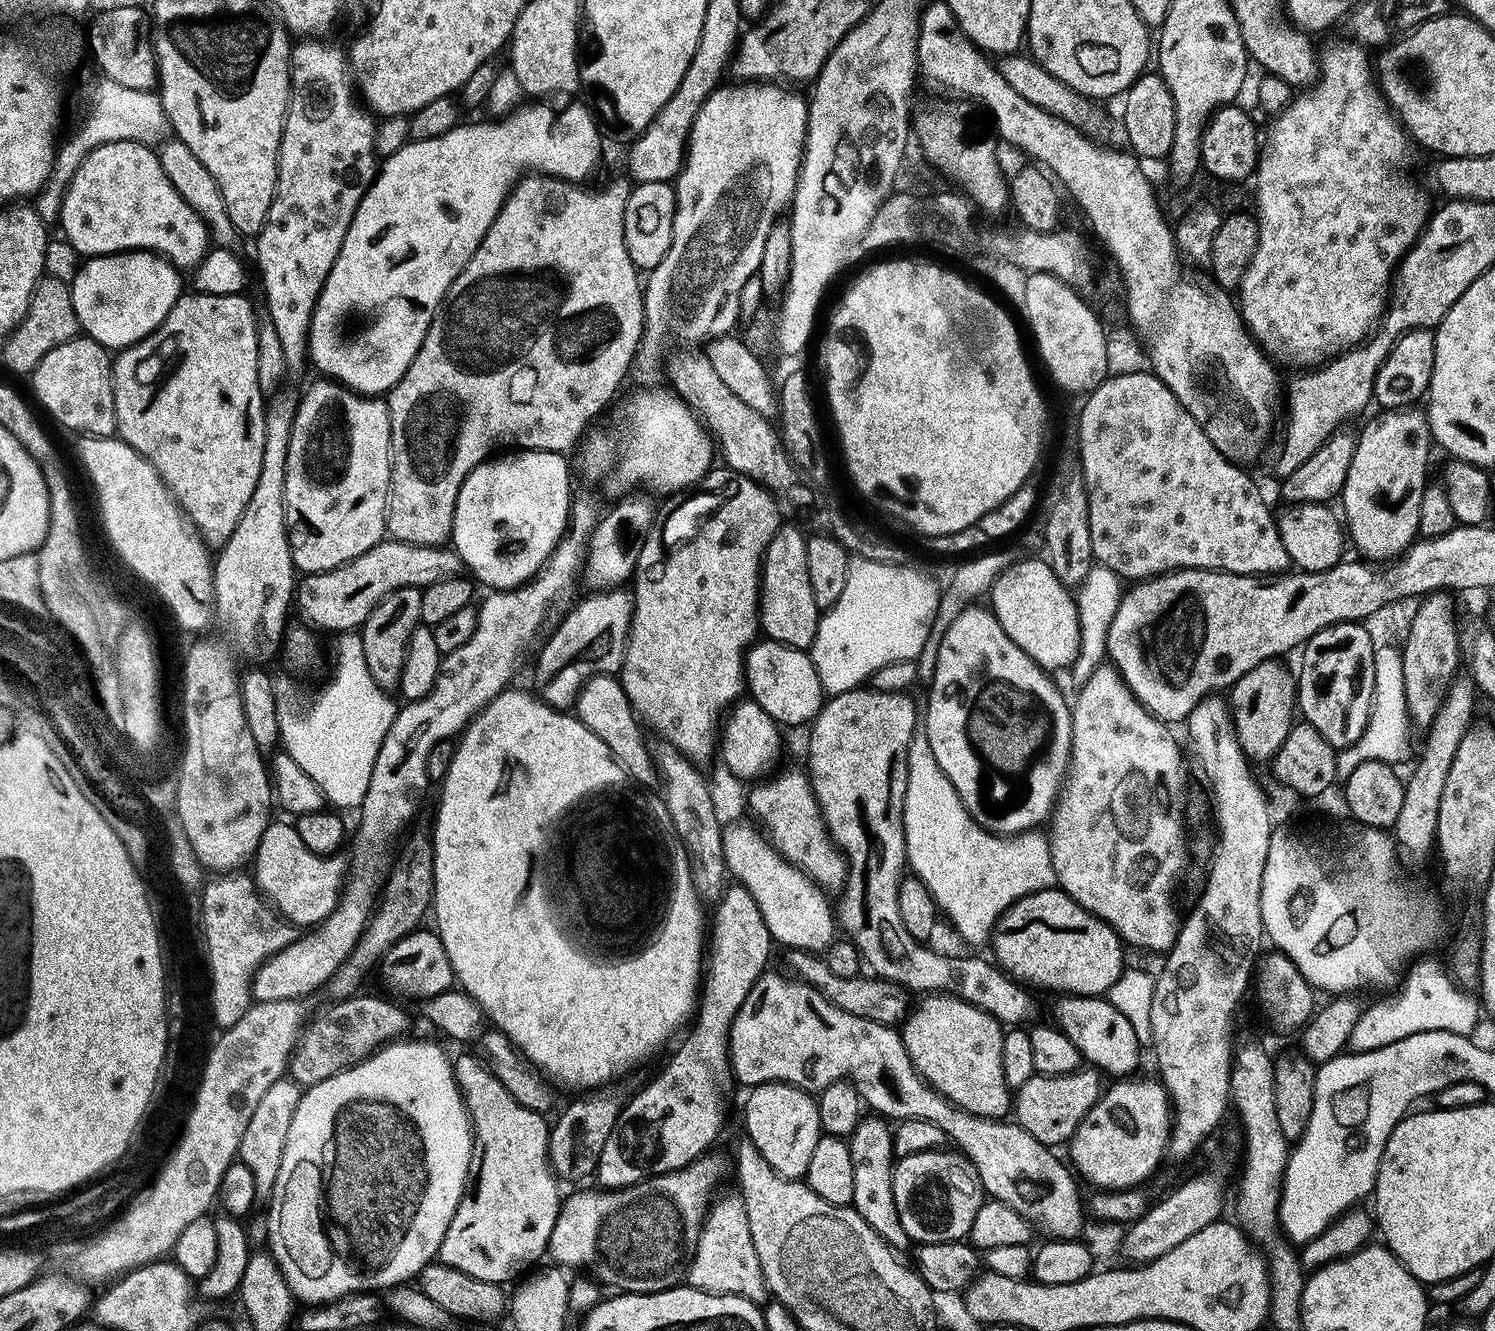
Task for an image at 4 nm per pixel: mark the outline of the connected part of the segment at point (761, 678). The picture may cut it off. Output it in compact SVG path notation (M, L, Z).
M764 638L753 643L744 658L744 678L751 699L758 706L762 706L762 710L766 710L766 714L770 714L770 718L781 726L807 725L816 719L826 699L811 655L803 648L792 648L777 640Z

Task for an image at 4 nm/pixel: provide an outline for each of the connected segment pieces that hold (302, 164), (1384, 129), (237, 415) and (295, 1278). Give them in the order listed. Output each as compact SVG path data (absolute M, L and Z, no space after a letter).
M304 38L300 45L293 47L290 52L290 71L292 73L292 90L288 93L288 113L284 123L284 133L280 139L280 157L276 163L276 193L270 202L270 210L262 230L255 237L256 264L260 267L260 284L264 287L264 304L268 307L266 316L272 320L275 330L278 332L279 341L285 355L287 371L294 374L300 372L309 363L308 358L308 331L312 325L314 306L318 302L318 294L322 294L322 286L326 286L326 278L338 258L338 250L342 250L342 242L346 238L346 230L350 230L350 222L366 194L366 190L372 185L378 171L378 157L375 153L375 134L377 121L373 113L358 99L354 91L354 81L348 63L345 49L336 44L328 44L324 38Z
M1352 38L1336 40L1328 44L1319 53L1320 78L1307 90L1301 91L1292 103L1284 109L1282 119L1284 124L1276 124L1263 141L1260 159L1254 173L1256 180L1256 210L1254 217L1258 223L1258 242L1252 260L1240 280L1238 295L1244 305L1238 308L1238 313L1244 320L1244 325L1251 332L1253 339L1264 352L1273 357L1281 356L1298 368L1310 368L1317 362L1335 358L1341 352L1357 347L1360 340L1368 332L1368 327L1386 312L1386 301L1390 296L1390 285L1394 269L1404 255L1404 244L1415 244L1420 233L1424 231L1430 219L1428 196L1404 173L1404 163L1408 160L1408 144L1410 137L1404 131L1404 125L1396 118L1396 113L1388 106L1384 93L1374 75L1374 64L1368 60L1369 49Z
M195 290L185 291L176 300L176 305L166 314L166 318L152 333L132 344L129 348L119 349L115 353L112 366L112 385L114 386L114 410L116 411L116 430L119 439L125 440L138 454L142 454L154 466L154 470L168 487L184 515L192 522L193 528L200 533L201 540L209 546L222 546L230 538L238 518L258 486L258 474L262 470L262 450L264 449L264 409L266 396L260 392L258 382L258 313L244 294L208 294Z
M393 1042L385 1044L384 1047L373 1052L361 1064L355 1064L353 1068L344 1068L338 1074L326 1078L322 1082L313 1084L303 1089L294 1118L290 1121L290 1134L286 1134L286 1150L282 1150L282 1166L278 1166L278 1178L272 1187L272 1194L267 1201L268 1207L268 1244L272 1256L278 1262L284 1277L288 1279L288 1285L293 1297L297 1301L305 1300L305 1305L329 1304L332 1300L337 1300L343 1296L352 1296L356 1292L372 1294L377 1290L391 1290L397 1286L403 1286L408 1279L419 1277L420 1272L426 1265L433 1263L437 1259L442 1238L446 1238L446 1230L450 1226L450 1218L454 1218L454 1210L458 1210L458 1202L464 1193L464 1187L468 1184L468 1167L472 1157L472 1120L468 1116L468 1108L464 1105L464 1100L460 1097L460 1090L456 1087L456 1079L452 1077L452 1060L436 1044L404 1044L405 1042Z

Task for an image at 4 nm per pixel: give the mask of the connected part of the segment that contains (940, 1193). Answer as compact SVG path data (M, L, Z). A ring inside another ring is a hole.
M933 1150L901 1156L892 1170L893 1196L903 1230L917 1245L964 1240L971 1233L974 1214L986 1199L980 1176L968 1157Z

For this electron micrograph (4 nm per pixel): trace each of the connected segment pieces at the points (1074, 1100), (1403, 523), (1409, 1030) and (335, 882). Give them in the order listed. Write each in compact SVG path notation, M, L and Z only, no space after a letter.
M1091 1066L1081 1067L1064 1076L1032 1075L1029 1080L1014 1092L1014 1115L1018 1128L1033 1135L1038 1142L1047 1146L1067 1145L1078 1130L1082 1118L1102 1095L1101 1073Z
M1416 408L1387 409L1368 421L1355 441L1352 460L1340 493L1346 532L1368 562L1391 562L1404 555L1417 539L1422 494L1428 485L1426 472L1433 439L1427 415Z
M1427 956L1419 957L1409 965L1403 977L1398 993L1393 1001L1388 998L1376 1002L1361 1011L1358 1022L1354 1024L1348 1039L1347 1049L1356 1053L1364 1053L1370 1049L1380 1049L1389 1045L1394 1039L1394 1032L1403 1036L1422 1033L1426 1030L1449 1030L1454 1034L1469 1037L1473 1035L1478 1014L1479 1003L1475 997L1468 996L1459 985L1455 984L1451 975L1442 966Z
M273 819L266 826L254 857L257 888L269 904L300 930L308 930L323 923L340 900L346 879L346 860L343 855L319 856L298 838L295 823Z

